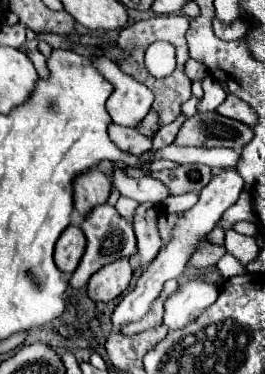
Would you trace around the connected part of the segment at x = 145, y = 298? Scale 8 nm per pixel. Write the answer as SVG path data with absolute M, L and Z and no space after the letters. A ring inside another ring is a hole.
M222 169L222 171L218 171L218 173L210 179L210 183L200 191L198 203L196 203L190 211L186 211L184 217L180 219L180 223L176 225L176 231L174 231L172 239L170 239L170 243L160 249L158 257L156 257L156 259L150 263L150 267L142 273L142 277L140 277L138 283L136 283L136 289L132 289L128 295L124 295L122 301L116 305L116 309L112 311L112 331L114 331L114 333L120 333L124 325L142 319L142 317L148 313L148 309L150 309L150 305L154 303L154 299L162 293L164 283L166 283L168 279L176 279L176 277L180 277L180 275L184 273L186 261L188 261L190 253L198 247L200 239L202 239L206 233L210 233L212 227L220 221L222 213L238 201L240 193L242 193L242 187L244 187L244 181L242 181L242 177L238 175L236 169Z

